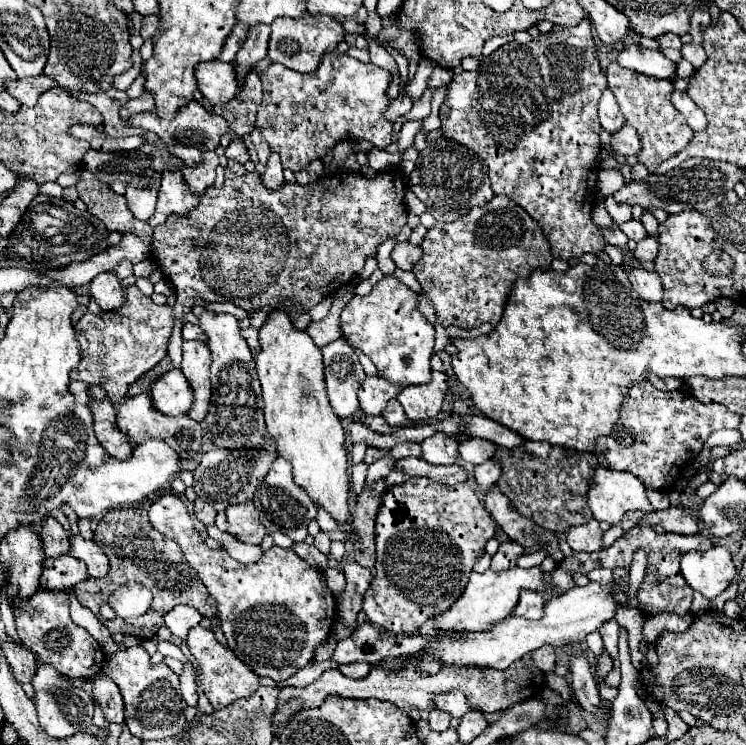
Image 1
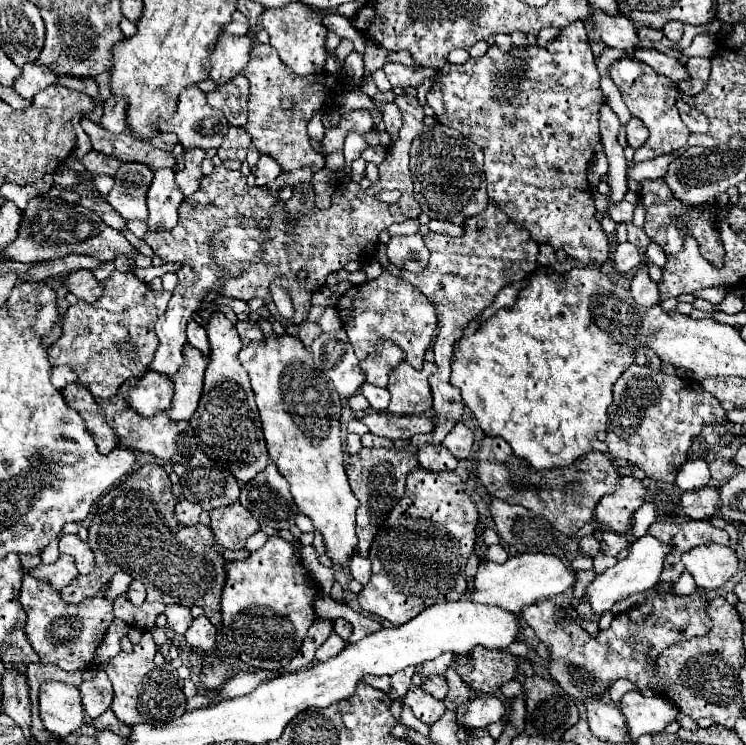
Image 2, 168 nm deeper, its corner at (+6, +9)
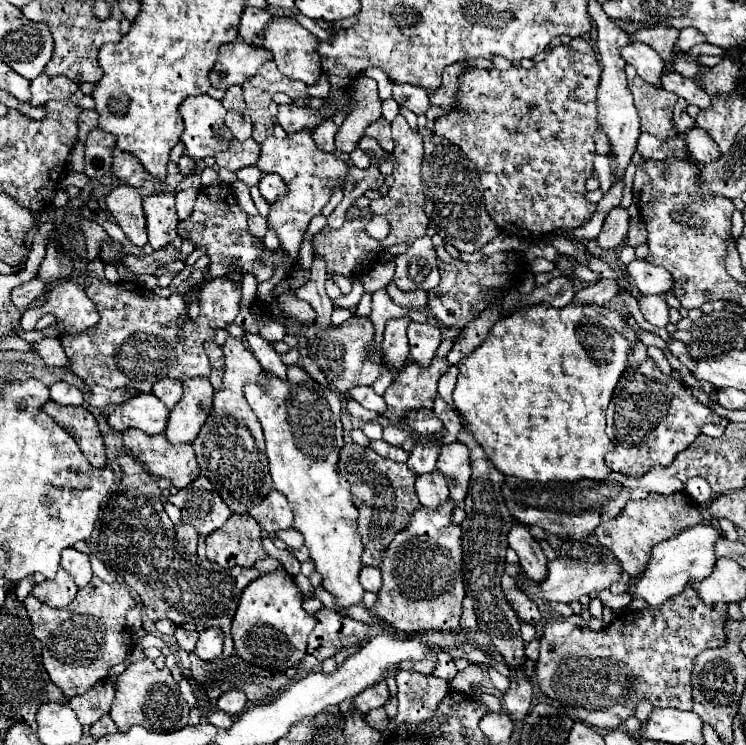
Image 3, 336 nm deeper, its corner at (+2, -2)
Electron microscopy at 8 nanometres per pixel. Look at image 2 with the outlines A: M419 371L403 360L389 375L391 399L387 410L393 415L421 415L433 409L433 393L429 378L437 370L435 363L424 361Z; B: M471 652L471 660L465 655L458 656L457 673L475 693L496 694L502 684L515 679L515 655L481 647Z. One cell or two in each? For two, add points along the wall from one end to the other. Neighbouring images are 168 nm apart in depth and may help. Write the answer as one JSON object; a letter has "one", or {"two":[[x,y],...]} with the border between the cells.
{"A":"one","B":"one"}

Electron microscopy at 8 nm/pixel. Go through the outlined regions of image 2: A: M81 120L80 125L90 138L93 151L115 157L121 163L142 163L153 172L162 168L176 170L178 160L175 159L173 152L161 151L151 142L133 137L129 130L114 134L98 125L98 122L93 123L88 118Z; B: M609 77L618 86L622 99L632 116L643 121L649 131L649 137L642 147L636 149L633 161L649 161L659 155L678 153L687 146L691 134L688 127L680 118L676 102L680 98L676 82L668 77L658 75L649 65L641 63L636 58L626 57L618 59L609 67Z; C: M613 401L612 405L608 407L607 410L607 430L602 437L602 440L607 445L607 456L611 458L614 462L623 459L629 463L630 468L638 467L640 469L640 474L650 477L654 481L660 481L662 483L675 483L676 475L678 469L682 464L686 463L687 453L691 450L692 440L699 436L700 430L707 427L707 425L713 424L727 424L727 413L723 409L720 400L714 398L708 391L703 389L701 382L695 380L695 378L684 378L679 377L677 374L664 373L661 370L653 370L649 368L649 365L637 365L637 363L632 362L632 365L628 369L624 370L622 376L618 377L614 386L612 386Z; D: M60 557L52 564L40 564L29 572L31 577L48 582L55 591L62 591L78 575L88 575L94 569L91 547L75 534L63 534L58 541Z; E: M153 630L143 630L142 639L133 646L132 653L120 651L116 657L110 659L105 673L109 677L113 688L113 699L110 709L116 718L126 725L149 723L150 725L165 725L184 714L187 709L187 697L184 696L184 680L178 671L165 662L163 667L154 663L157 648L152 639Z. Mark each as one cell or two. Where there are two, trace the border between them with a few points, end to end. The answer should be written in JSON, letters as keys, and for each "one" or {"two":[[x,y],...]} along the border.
{"A":"one","B":"one","C":"one","D":{"two":[[60,554],[65,553],[72,558],[79,574]]},"E":"one"}

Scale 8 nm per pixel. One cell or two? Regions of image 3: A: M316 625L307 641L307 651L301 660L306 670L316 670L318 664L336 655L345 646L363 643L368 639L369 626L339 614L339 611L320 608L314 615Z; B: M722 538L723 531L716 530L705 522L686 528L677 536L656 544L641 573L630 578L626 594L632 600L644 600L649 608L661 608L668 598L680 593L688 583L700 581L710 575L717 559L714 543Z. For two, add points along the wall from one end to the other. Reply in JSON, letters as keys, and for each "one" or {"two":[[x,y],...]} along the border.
{"A":"one","B":"one"}

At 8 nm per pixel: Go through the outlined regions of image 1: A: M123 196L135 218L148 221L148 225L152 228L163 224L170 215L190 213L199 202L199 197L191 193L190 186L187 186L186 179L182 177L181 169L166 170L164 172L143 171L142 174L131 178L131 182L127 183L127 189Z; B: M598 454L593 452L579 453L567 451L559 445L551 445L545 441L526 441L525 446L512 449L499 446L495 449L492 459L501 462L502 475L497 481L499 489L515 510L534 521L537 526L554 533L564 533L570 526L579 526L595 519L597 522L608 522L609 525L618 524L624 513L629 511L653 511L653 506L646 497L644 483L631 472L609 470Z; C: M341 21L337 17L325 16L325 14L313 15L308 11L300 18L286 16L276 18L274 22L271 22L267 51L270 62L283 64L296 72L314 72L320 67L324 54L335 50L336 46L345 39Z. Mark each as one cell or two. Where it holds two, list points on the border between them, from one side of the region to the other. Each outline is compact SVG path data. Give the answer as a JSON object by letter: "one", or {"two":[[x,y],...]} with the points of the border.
{"A":{"two":[[161,172],[155,210],[148,220]]},"B":{"two":[[600,461],[592,472],[592,479],[586,493],[586,505],[593,518]]},"C":"one"}

